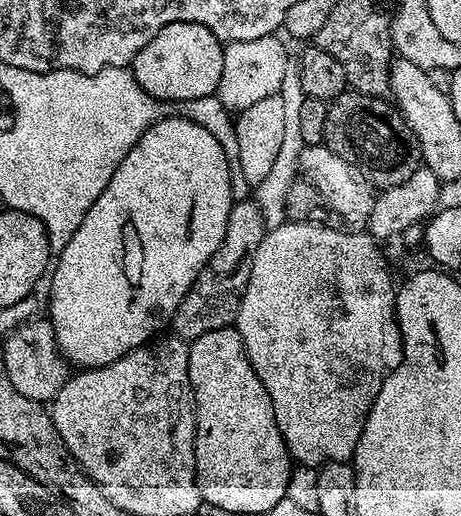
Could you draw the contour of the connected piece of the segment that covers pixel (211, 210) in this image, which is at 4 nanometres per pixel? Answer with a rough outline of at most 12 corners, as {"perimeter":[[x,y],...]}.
{"perimeter":[[165,115],[51,269],[98,369],[172,322],[233,202],[211,131]]}

